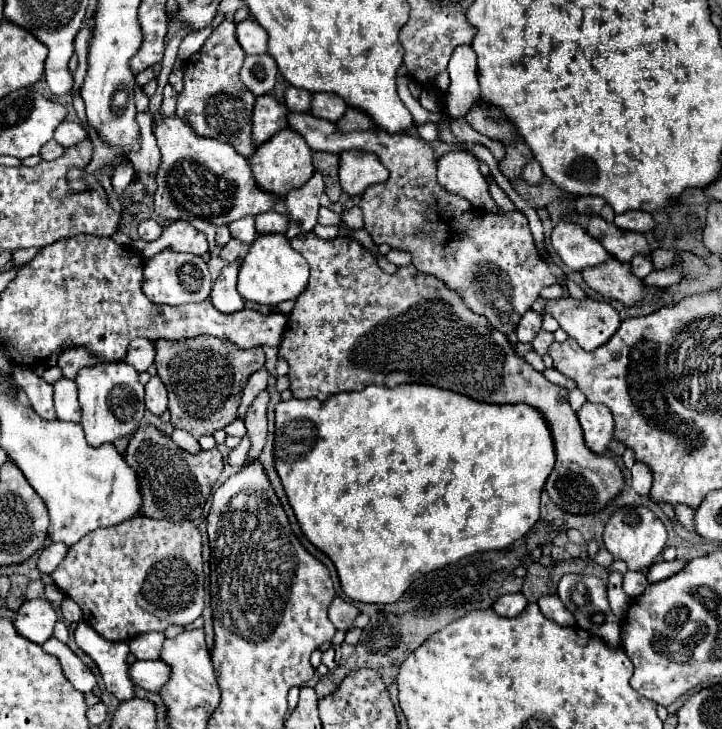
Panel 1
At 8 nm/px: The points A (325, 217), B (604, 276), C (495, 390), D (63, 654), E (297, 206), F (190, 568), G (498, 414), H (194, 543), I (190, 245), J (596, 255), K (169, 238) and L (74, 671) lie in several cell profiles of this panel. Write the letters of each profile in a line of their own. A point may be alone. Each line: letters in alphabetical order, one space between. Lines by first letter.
A
B
C
D L
E
F H
G
I K
J

